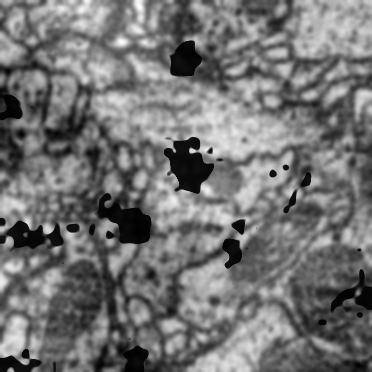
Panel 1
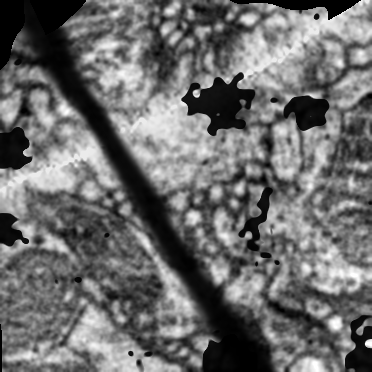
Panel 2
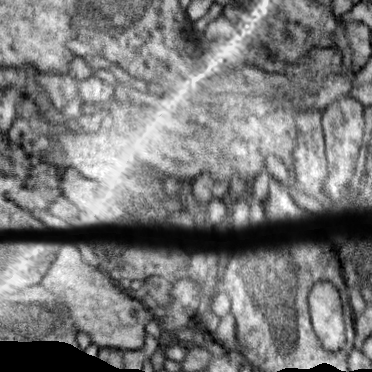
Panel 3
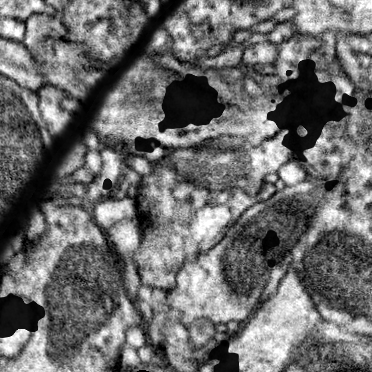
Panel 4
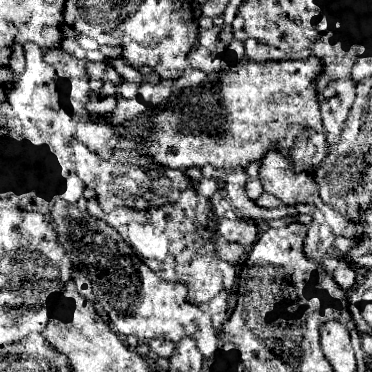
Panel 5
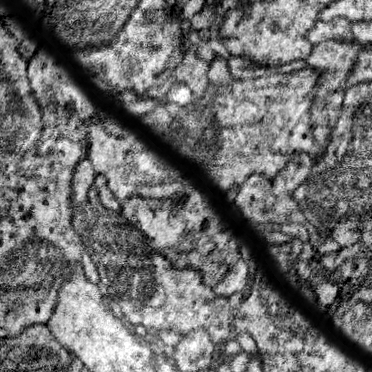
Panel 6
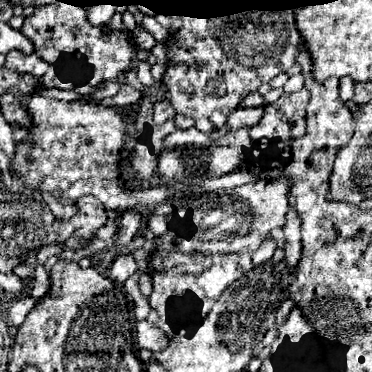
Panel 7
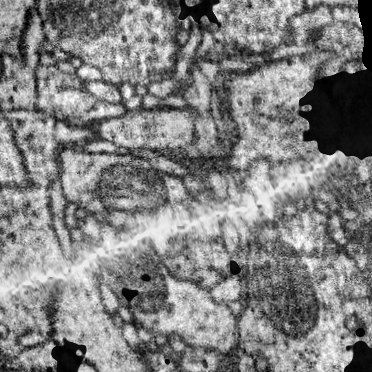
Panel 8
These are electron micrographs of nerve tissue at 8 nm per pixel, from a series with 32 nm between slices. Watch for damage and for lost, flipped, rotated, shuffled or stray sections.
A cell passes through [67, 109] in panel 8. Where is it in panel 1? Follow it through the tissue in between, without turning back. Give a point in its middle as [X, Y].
[305, 75]

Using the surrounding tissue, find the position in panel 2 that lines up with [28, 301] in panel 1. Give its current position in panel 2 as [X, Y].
[298, 346]

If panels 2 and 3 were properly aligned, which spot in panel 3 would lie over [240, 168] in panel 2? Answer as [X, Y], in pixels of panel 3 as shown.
[262, 159]

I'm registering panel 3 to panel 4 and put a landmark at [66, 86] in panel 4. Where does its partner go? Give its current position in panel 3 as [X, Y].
[335, 96]

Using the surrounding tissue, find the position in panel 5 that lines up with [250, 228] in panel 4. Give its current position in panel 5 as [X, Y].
[108, 245]

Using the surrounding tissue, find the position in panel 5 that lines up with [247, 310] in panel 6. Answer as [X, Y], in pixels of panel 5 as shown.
[230, 328]

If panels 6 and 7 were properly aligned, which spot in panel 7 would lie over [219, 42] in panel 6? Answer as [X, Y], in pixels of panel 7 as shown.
[127, 65]

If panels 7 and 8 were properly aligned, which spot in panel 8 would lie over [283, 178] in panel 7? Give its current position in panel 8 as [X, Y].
[64, 152]

